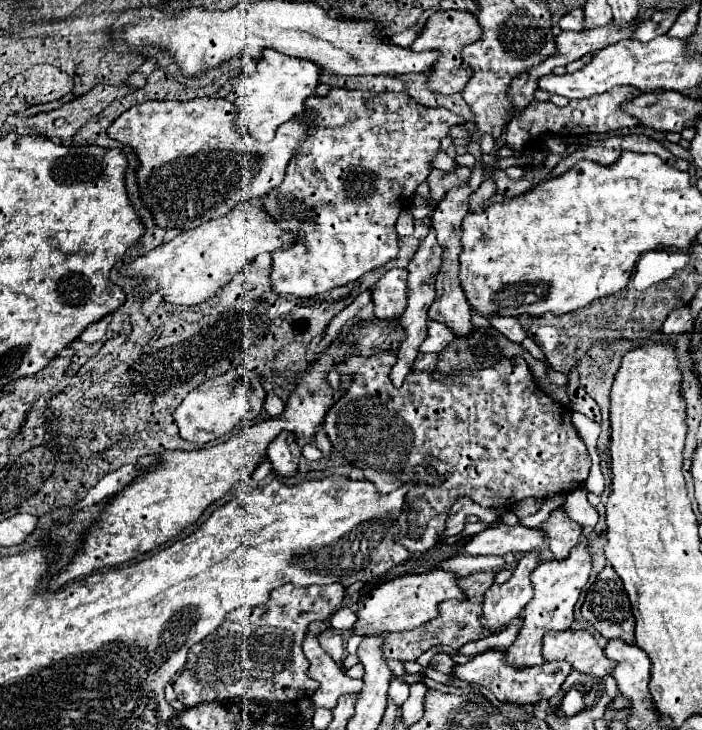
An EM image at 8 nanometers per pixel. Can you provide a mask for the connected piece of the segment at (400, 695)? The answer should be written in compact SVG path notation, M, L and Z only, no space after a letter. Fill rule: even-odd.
M394 679L390 683L390 691L388 691L388 701L394 701L396 705L402 705L402 701L408 699L408 683Z

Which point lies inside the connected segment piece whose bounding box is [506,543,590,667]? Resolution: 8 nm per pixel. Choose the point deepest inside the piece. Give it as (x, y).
(558, 584)

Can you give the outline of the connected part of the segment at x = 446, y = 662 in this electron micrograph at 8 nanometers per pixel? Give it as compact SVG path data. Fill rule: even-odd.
M436 653L436 655L430 659L430 667L432 667L432 669L438 669L438 671L450 671L450 673L452 673L452 667L454 667L452 655L448 655L448 653Z

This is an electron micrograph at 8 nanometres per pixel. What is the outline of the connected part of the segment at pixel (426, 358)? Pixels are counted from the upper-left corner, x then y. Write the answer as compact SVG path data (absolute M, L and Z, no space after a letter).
M420 353L414 361L412 369L420 369L420 371L434 371L438 363L438 353Z

